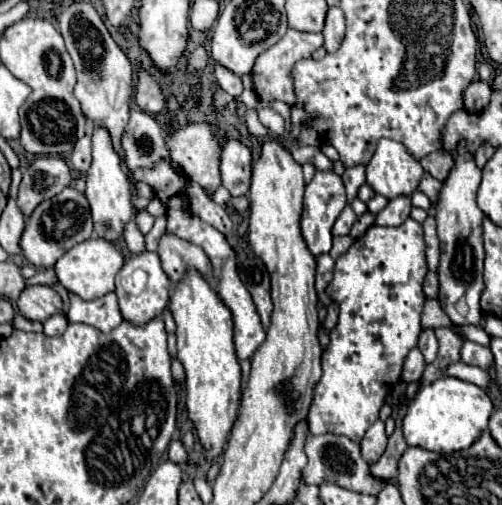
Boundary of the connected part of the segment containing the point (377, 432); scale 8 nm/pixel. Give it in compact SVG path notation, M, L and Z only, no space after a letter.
M375 421L375 423L367 429L367 433L365 433L363 441L361 441L361 457L363 457L369 465L373 465L373 463L379 461L379 457L385 453L385 449L387 449L385 423L383 423L383 421Z

